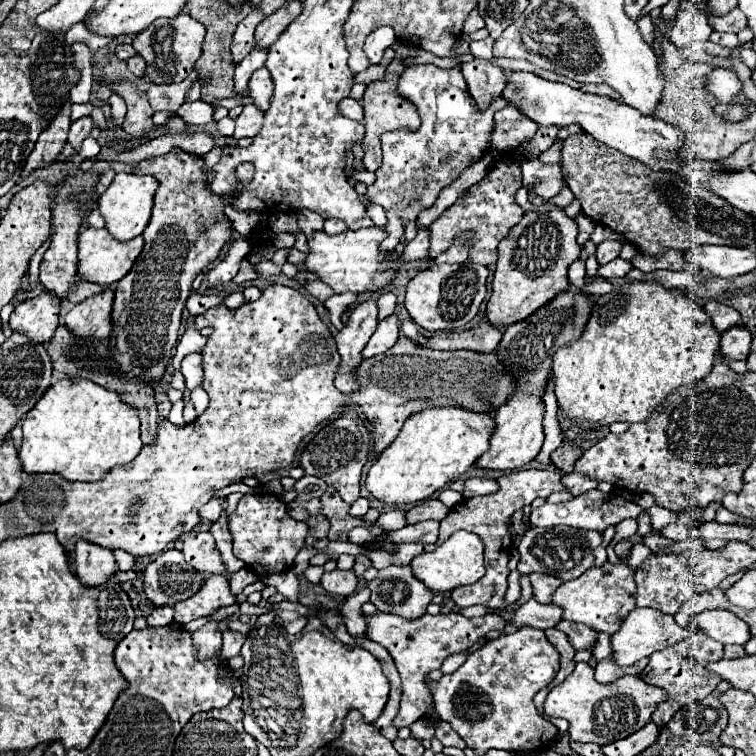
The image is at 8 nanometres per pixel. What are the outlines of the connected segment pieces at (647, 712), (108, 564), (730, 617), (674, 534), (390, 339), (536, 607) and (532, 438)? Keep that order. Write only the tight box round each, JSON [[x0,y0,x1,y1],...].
[[545,662,667,746],[75,540,119,588],[691,610,751,644],[661,508,703,540],[363,314,399,358],[511,598,563,628],[475,290,593,470]]

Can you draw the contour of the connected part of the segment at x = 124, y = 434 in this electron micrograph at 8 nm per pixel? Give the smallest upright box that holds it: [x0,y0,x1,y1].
[21,378,141,482]

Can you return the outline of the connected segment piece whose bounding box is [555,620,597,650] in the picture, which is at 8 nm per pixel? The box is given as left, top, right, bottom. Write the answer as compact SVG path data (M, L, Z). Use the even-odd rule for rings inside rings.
M561 620L555 628L567 634L567 638L573 642L575 650L589 650L593 646L593 642L597 640L597 632L595 630L591 630L589 626L581 626L577 622Z

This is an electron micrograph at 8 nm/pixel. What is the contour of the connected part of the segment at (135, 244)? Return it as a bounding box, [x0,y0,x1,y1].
[77,228,143,286]

